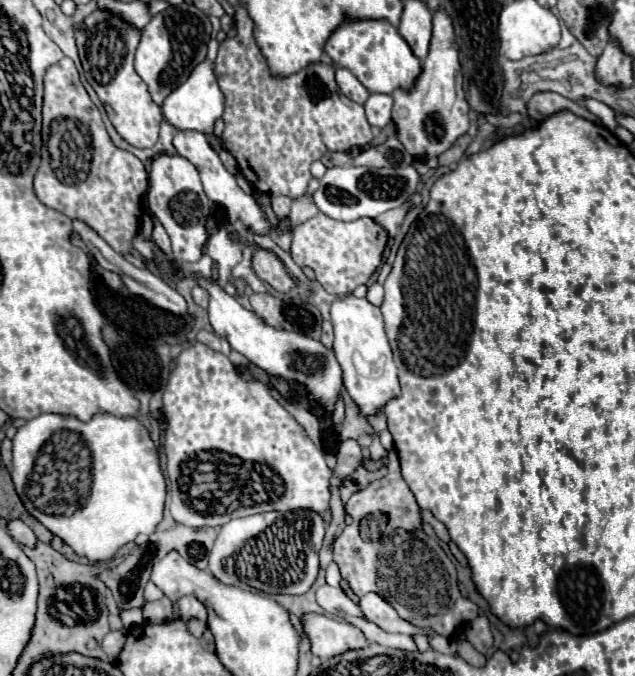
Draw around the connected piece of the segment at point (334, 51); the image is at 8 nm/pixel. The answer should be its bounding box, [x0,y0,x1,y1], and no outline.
[326,23,422,93]

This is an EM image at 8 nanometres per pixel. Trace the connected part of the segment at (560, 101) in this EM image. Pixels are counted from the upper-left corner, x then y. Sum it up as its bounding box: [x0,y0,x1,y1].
[528,93,600,123]

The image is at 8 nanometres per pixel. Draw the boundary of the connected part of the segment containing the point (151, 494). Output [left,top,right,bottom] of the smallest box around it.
[12,413,166,561]

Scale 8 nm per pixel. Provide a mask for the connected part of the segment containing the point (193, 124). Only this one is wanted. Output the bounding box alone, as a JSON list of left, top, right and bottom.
[162,39,224,141]

